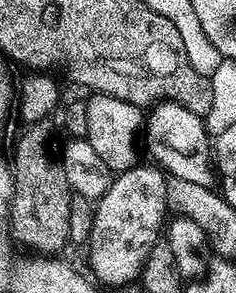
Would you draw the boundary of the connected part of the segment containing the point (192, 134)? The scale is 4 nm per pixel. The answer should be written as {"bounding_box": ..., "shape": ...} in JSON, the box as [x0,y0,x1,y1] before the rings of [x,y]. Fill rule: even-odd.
{"bounding_box":[142,100,214,188],"shape":[[[165,100],[163,102],[153,103],[151,105],[150,111],[152,111],[152,113],[150,113],[149,116],[147,113],[146,123],[143,125],[142,128],[143,139],[148,139],[148,152],[150,155],[153,156],[149,157],[151,157],[151,159],[155,161],[155,163],[159,165],[159,167],[163,168],[165,173],[167,173],[167,175],[171,177],[172,180],[181,180],[182,182],[194,182],[194,186],[206,186],[207,188],[212,188],[214,184],[214,144],[209,137],[208,129],[205,128],[201,116],[199,116],[198,114],[194,114],[190,110],[186,110],[186,106],[175,104],[173,100]]]}

